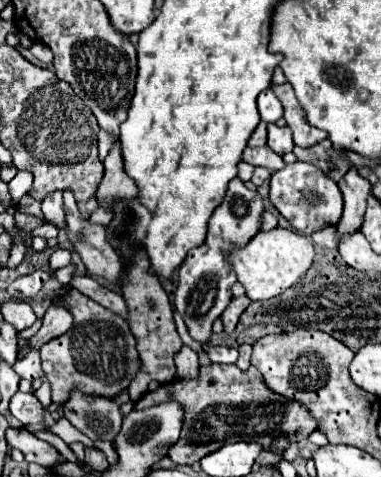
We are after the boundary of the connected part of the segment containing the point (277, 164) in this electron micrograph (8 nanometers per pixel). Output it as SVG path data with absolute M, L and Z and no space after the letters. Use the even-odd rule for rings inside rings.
M266 145L264 147L254 147L254 149L246 147L244 153L242 153L242 161L250 163L254 167L266 167L270 171L278 171L286 165L284 159L278 153L270 151L270 147L266 147Z

